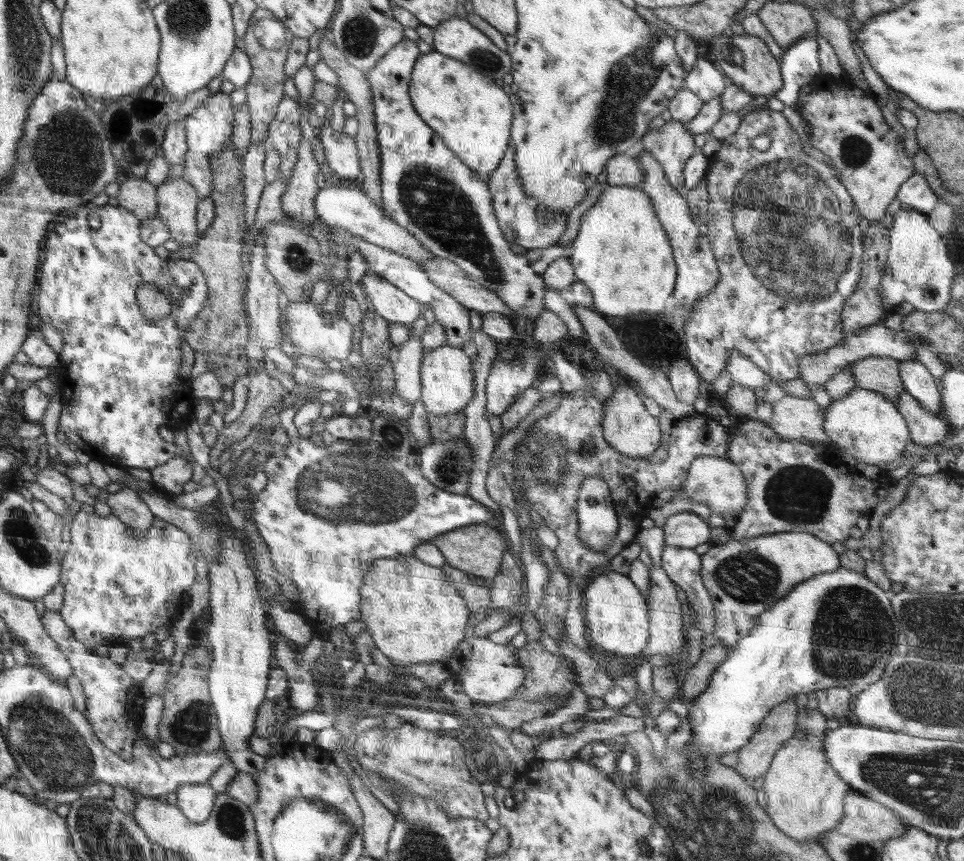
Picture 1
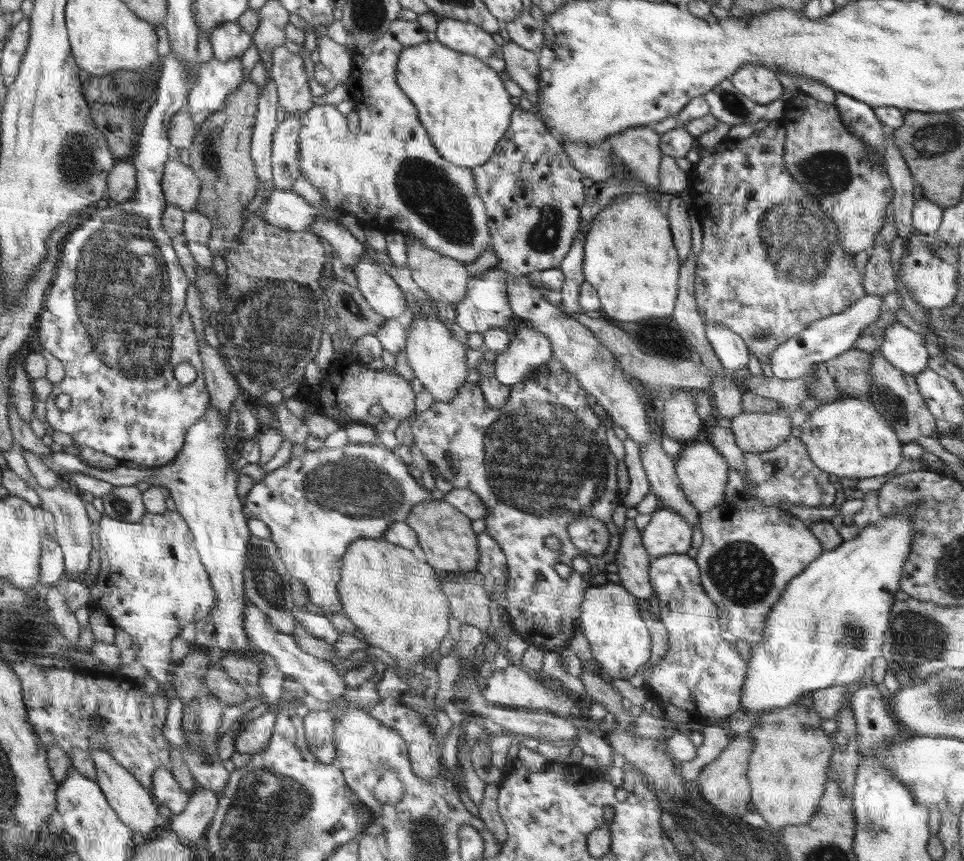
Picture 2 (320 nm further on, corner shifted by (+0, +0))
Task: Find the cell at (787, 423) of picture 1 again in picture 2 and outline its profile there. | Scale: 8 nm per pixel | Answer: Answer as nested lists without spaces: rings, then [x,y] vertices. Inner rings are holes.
[[[789,411],[743,412],[732,418],[730,430],[742,452],[766,452],[783,443],[792,430]]]

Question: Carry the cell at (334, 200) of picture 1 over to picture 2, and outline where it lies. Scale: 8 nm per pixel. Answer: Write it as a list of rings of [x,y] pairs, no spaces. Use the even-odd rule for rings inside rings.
[[[274,188],[261,209],[264,222],[286,231],[309,231],[310,224],[319,215],[305,198],[291,188]]]

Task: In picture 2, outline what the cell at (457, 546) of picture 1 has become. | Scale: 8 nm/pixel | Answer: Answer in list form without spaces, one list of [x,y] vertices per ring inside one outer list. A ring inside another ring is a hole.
[[[441,498],[414,506],[410,516],[405,518],[405,523],[414,529],[418,535],[419,551],[425,562],[431,563],[440,572],[476,571],[479,561],[476,533],[472,530],[471,522],[451,504]]]

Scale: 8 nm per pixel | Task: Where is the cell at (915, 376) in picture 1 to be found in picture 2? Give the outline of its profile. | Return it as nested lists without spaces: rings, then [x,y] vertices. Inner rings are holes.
[[[896,321],[885,330],[882,358],[896,369],[914,375],[928,368],[930,358],[924,337]]]

